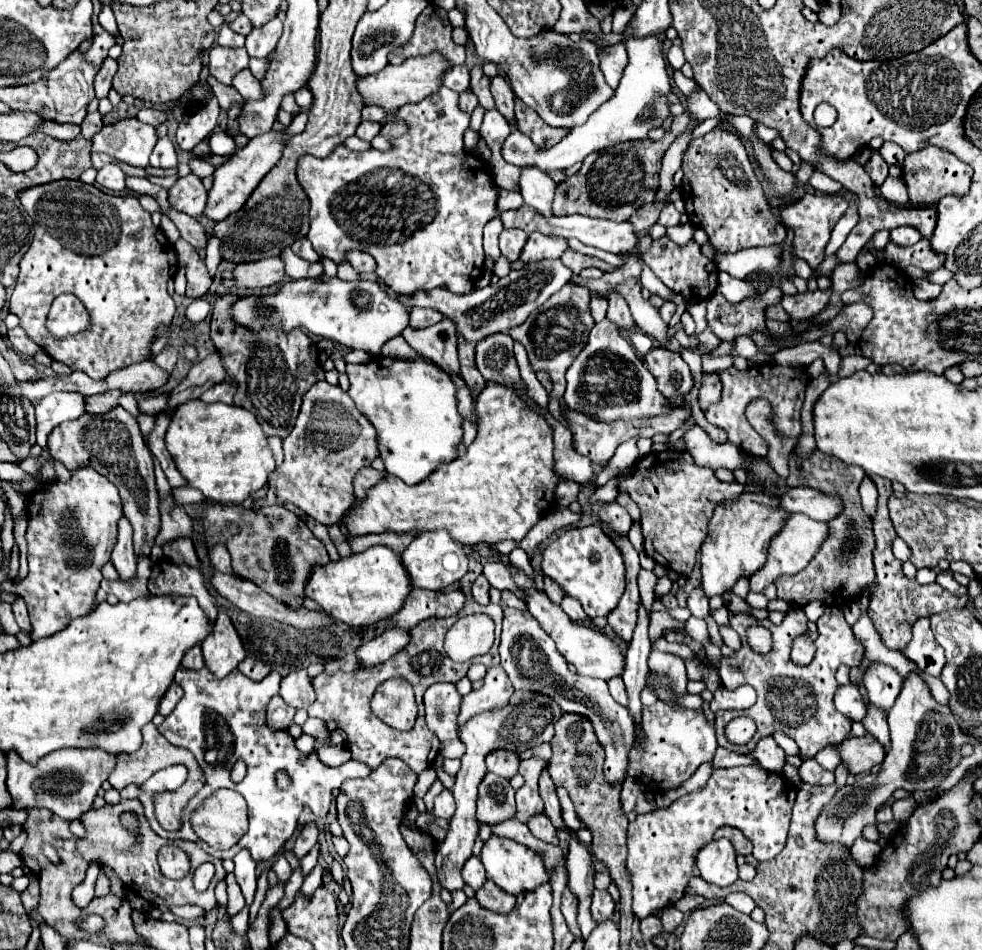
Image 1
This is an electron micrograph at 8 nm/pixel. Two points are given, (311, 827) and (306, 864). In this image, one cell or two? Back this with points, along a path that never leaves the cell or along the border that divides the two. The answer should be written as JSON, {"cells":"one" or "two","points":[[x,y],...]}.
{"cells":"two","points":[[301,861],[302,858],[305,857],[318,842]]}

